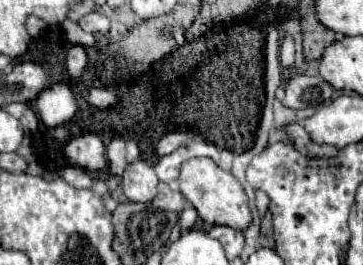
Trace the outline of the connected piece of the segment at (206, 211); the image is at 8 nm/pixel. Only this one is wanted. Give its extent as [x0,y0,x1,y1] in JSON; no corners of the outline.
[179,157,251,229]

